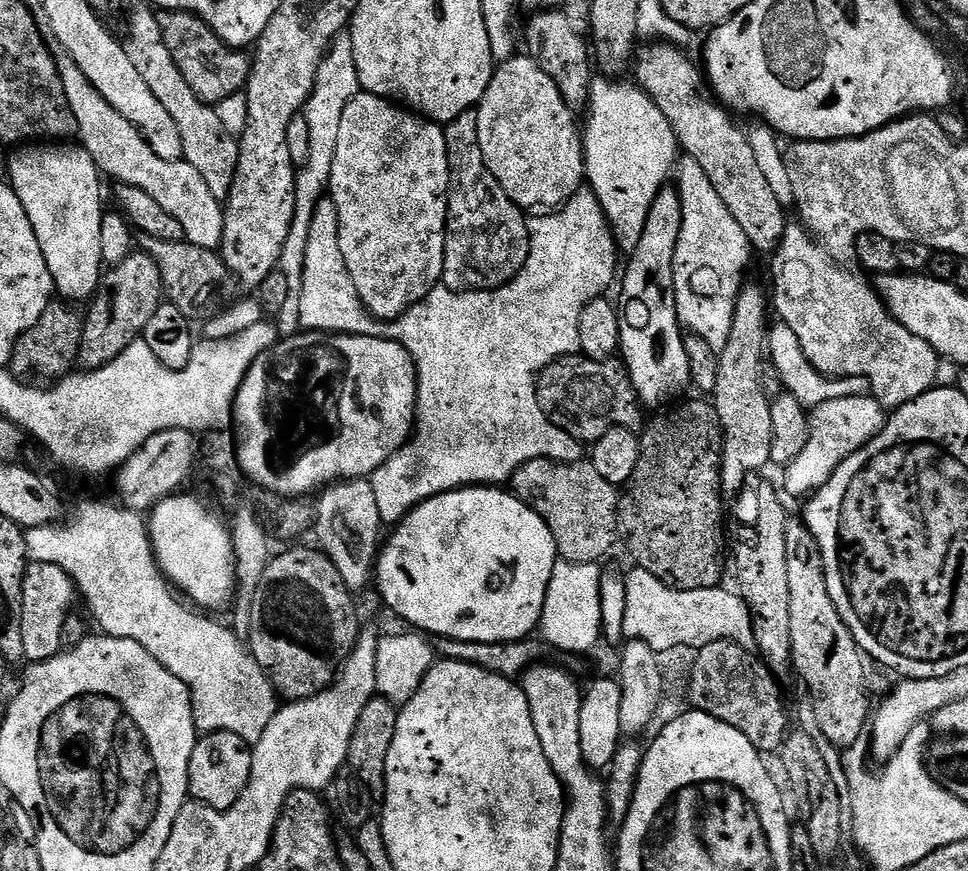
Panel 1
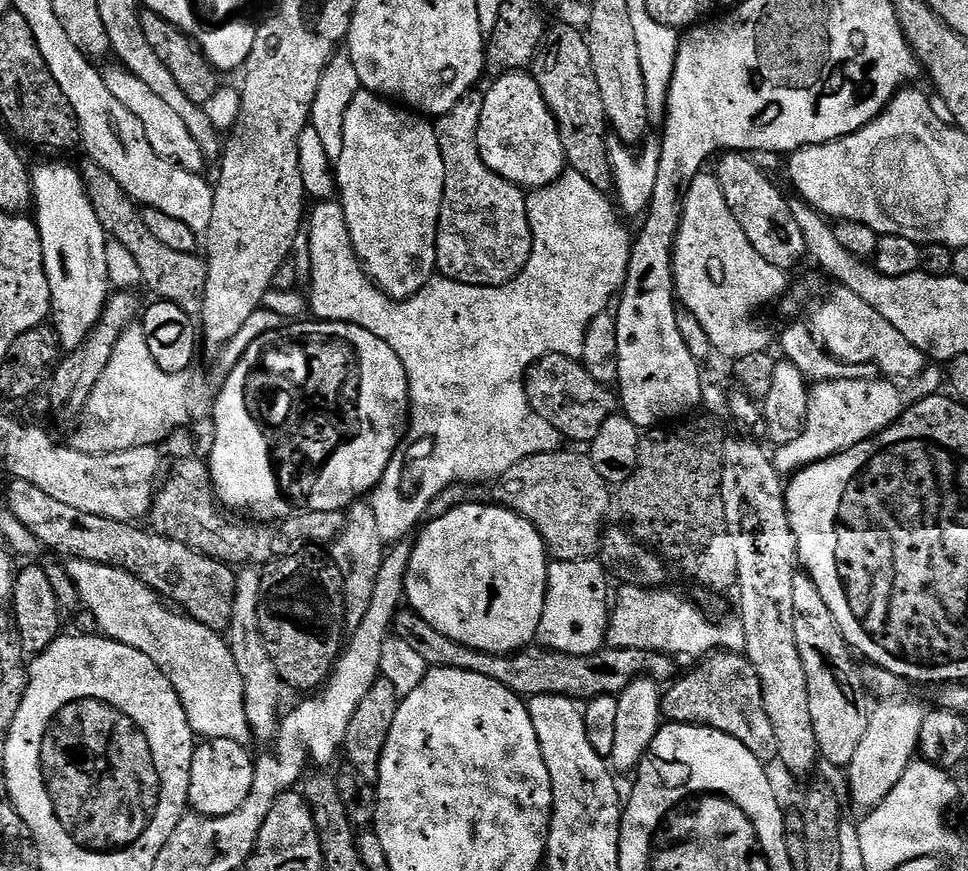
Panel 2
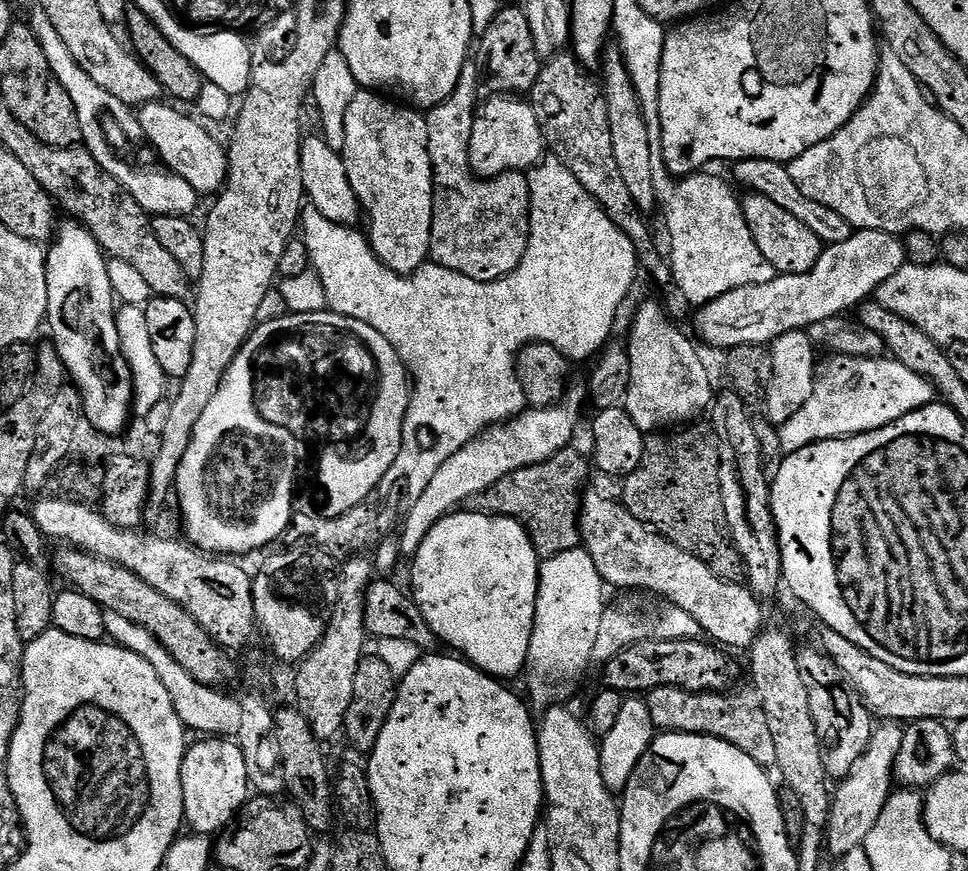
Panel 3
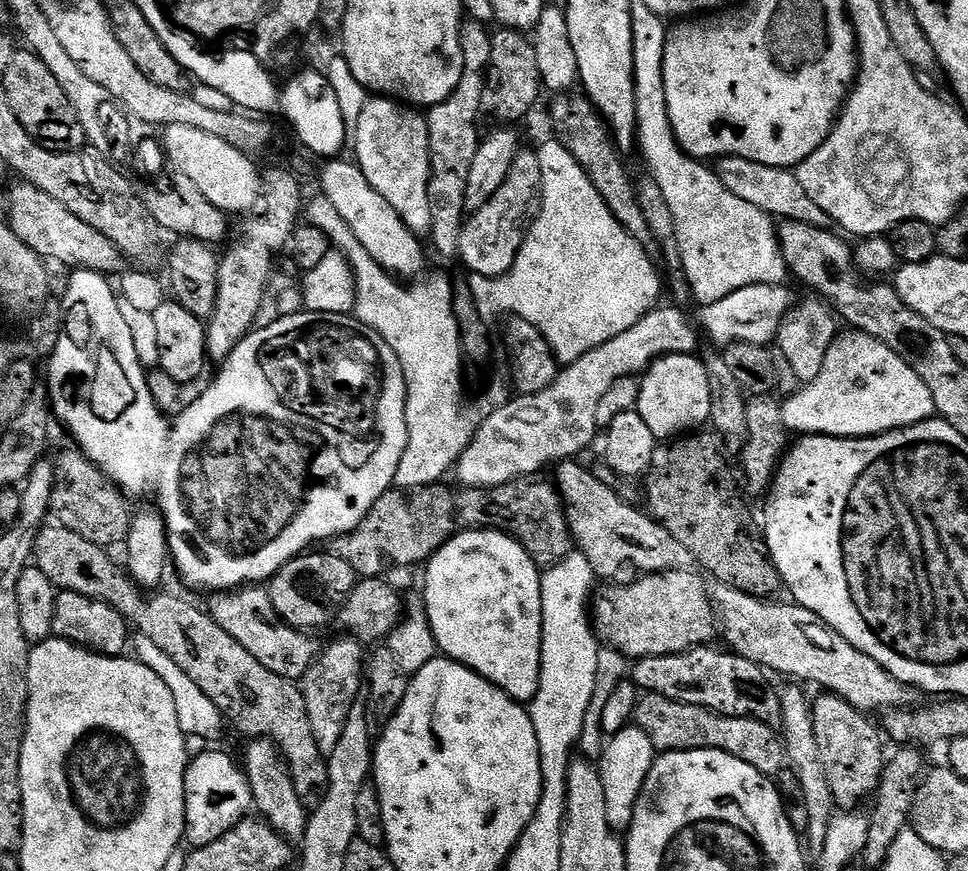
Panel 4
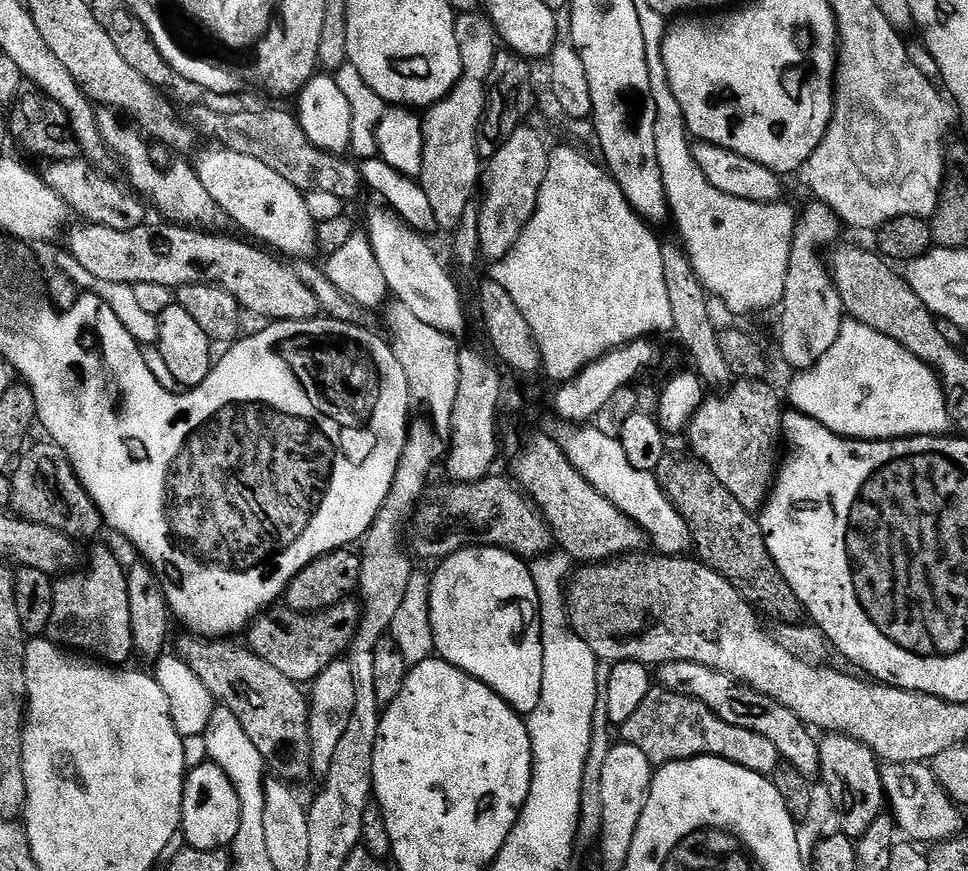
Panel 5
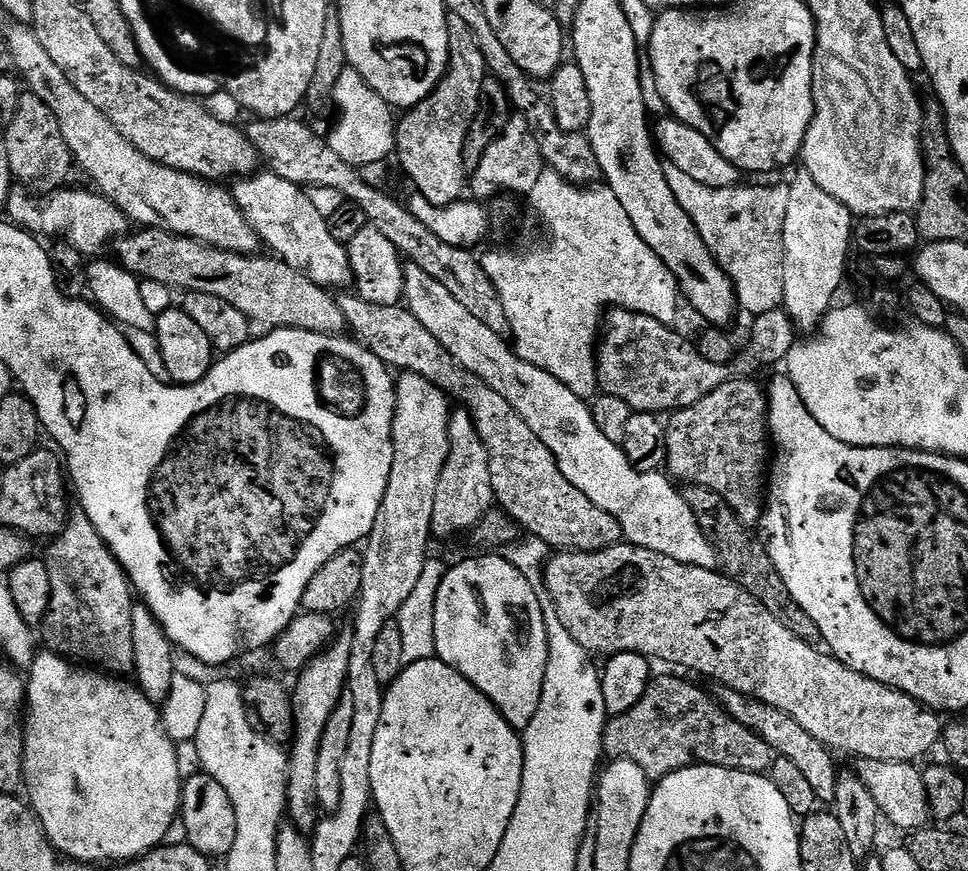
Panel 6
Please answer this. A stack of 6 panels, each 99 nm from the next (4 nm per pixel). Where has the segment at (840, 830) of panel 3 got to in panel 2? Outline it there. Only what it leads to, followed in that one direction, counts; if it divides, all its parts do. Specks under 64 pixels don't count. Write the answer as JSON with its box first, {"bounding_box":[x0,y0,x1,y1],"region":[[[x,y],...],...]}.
{"bounding_box":[846,699,926,814],"region":[[[904,699],[885,700],[877,703],[871,709],[866,726],[866,735],[862,738],[858,751],[854,753],[854,758],[846,766],[850,804],[856,808],[861,808],[861,813],[867,814],[879,806],[886,798],[886,794],[890,794],[890,790],[894,790],[894,786],[898,786],[902,774],[906,774],[909,764],[913,763],[914,757],[917,755],[926,708],[923,708],[916,700]]]}

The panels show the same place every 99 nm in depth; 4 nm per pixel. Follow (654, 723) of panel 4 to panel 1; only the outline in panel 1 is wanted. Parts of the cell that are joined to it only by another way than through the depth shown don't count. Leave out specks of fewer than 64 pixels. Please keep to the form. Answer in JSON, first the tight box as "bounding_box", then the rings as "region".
{"bounding_box":[688,640,790,754],"region":[[[730,640],[714,641],[698,651],[697,661],[694,662],[692,675],[688,679],[688,699],[695,711],[718,718],[724,723],[725,728],[738,730],[756,747],[757,753],[776,754],[779,753],[784,738],[790,731],[788,712],[784,709],[784,696],[776,683],[778,683],[777,677],[755,651],[748,651]]]}

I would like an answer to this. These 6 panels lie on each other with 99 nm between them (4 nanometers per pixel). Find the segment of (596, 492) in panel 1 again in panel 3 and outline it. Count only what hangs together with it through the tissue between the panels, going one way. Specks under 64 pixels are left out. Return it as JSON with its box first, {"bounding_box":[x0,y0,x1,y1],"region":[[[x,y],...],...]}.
{"bounding_box":[475,446,590,557],"region":[[[572,446],[564,448],[545,464],[535,464],[502,478],[490,486],[488,492],[476,497],[475,507],[490,516],[520,521],[541,557],[566,554],[581,547],[580,505],[584,503],[584,494],[589,487],[590,460],[574,449]]]}

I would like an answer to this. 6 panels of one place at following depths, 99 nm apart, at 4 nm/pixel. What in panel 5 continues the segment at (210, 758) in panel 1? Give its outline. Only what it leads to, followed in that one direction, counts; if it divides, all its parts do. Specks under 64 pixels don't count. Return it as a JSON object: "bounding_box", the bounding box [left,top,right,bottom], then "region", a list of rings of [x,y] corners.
{"bounding_box":[180,762,240,850],"region":[[[203,762],[189,771],[184,778],[184,797],[182,798],[182,818],[180,827],[184,834],[184,843],[194,850],[227,849],[234,842],[240,825],[240,803],[238,790],[230,782],[226,770],[217,764]]]}

